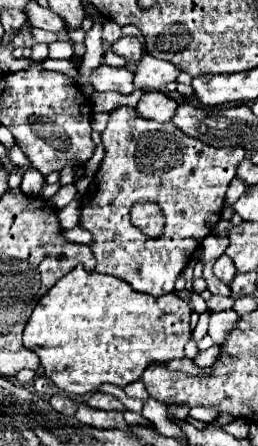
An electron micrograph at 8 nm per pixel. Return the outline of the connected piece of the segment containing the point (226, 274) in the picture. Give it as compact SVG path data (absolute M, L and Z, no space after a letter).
M220 255L218 261L214 263L214 275L224 281L224 283L230 283L236 275L236 267L232 265L232 259L228 255Z

